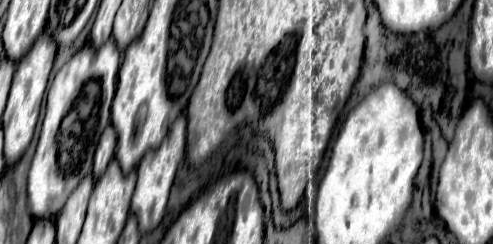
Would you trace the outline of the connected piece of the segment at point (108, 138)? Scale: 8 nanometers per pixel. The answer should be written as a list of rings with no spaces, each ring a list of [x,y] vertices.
[[[112,124],[106,126],[106,130],[100,136],[100,142],[96,146],[96,154],[94,154],[94,166],[92,166],[92,174],[94,178],[102,176],[102,172],[106,170],[110,158],[114,156],[116,150],[116,130]]]

